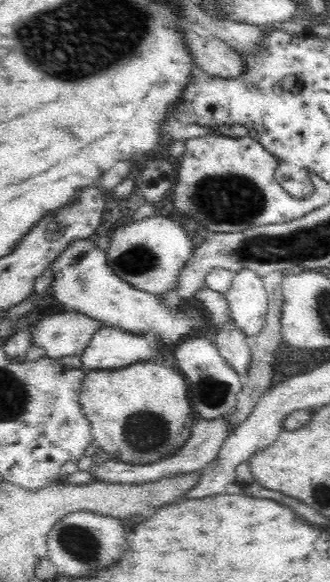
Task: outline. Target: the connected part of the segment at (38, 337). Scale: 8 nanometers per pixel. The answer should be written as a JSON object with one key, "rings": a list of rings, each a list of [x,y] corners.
{"rings":[[[65,310],[39,321],[33,331],[32,345],[41,347],[52,359],[81,356],[95,331],[105,326],[105,322],[93,320],[90,315]]]}

